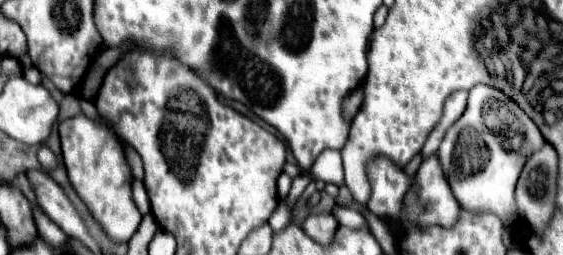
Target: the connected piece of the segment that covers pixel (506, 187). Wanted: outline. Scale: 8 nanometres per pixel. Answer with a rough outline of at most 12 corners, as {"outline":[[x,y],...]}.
{"outline":[[477,84],[437,158],[459,206],[519,220],[515,184],[545,146]]}

